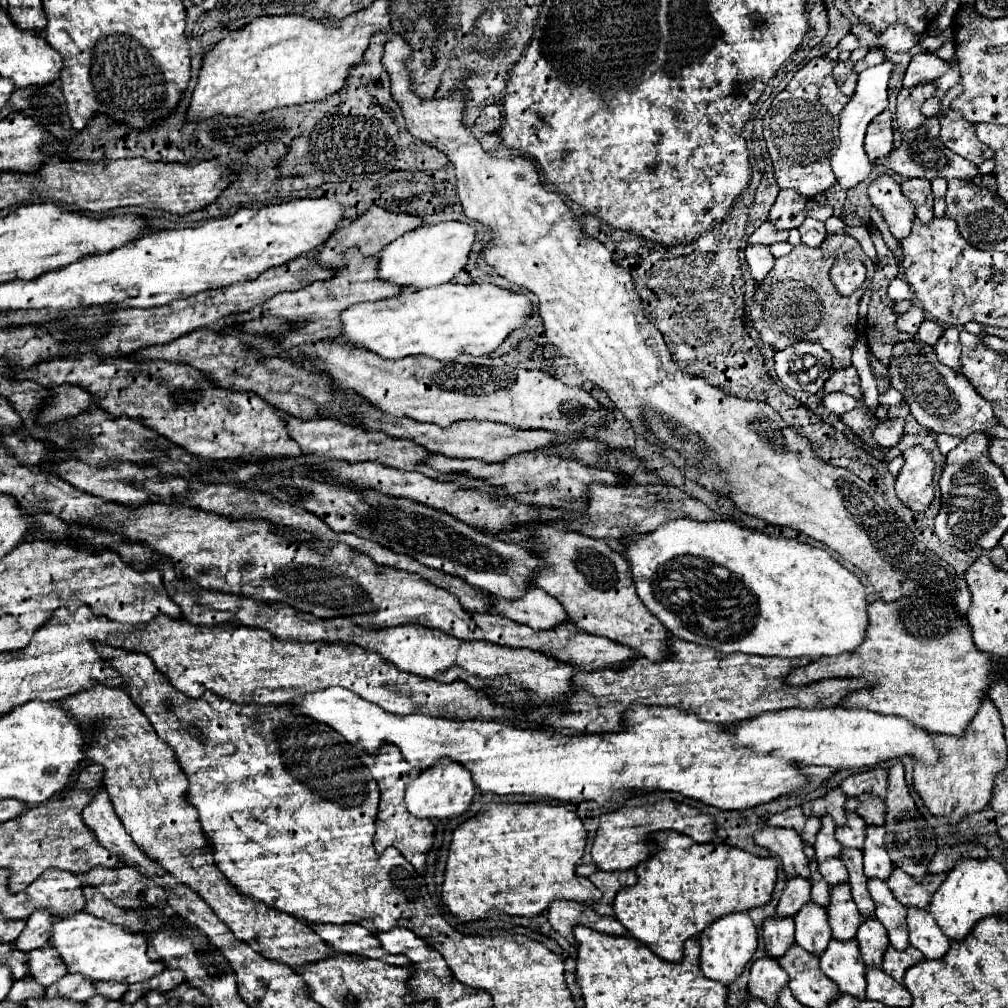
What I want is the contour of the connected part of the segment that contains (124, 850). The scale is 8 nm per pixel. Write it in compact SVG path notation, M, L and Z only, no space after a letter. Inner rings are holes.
M101 788L95 794L93 802L83 810L83 820L99 838L99 844L109 852L121 856L121 860L126 864L139 865L143 861L142 858L146 859L146 855L135 846L131 836L125 832L105 788Z

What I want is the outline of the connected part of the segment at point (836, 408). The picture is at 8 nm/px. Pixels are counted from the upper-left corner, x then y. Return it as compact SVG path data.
M821 390L821 400L823 400L825 408L829 408L837 416L853 410L855 404L857 404L857 400L853 396L843 394L843 392L825 392L825 390Z

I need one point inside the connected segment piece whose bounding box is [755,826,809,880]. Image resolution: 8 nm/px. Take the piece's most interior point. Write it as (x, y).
(783, 842)

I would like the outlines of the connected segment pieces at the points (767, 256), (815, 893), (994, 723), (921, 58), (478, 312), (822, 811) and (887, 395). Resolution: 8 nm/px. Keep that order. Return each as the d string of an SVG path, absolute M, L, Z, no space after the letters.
M749 244L745 250L745 258L751 270L751 276L755 278L755 282L761 282L771 270L773 270L773 254L769 252L769 246L765 244Z
M813 870L813 874L811 874L811 900L815 904L827 908L829 906L829 896L831 896L829 884L823 880L823 876L817 870Z
M983 700L965 736L957 738L935 734L933 740L941 748L941 760L933 768L915 762L913 786L933 816L943 818L945 824L957 824L967 814L981 812L989 806L993 798L995 778L1007 768L1007 744L1003 738L999 710L991 704L991 700Z
M927 52L917 54L909 62L909 68L907 68L905 78L903 78L903 86L911 88L911 86L917 86L921 82L935 80L947 68L949 68L949 64L945 60L941 60L941 58L937 58L935 54L927 54Z
M441 284L421 290L403 290L399 296L379 302L363 302L343 312L343 338L383 358L429 356L441 362L461 354L489 356L533 314L533 304L523 292L511 292L495 284Z
M835 788L831 792L827 792L823 798L807 802L805 808L807 808L807 814L811 814L811 816L821 818L821 816L829 814L829 816L833 816L837 826L845 826L845 810L843 810L845 800L847 800L847 796L839 788Z
M889 386L889 390L887 390L887 392L879 394L879 404L887 404L887 400L891 400L891 404L893 404L893 406L899 406L899 404L903 402L903 396L901 396L901 392L899 392L899 390L895 390L893 386Z

